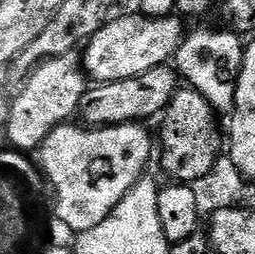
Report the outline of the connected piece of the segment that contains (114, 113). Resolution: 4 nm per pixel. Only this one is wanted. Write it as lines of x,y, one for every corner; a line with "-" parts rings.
171,65
154,67
136,78
120,82
99,84
87,89
80,102
76,116
87,127
106,127
146,122
146,119
161,115
180,86
177,71

